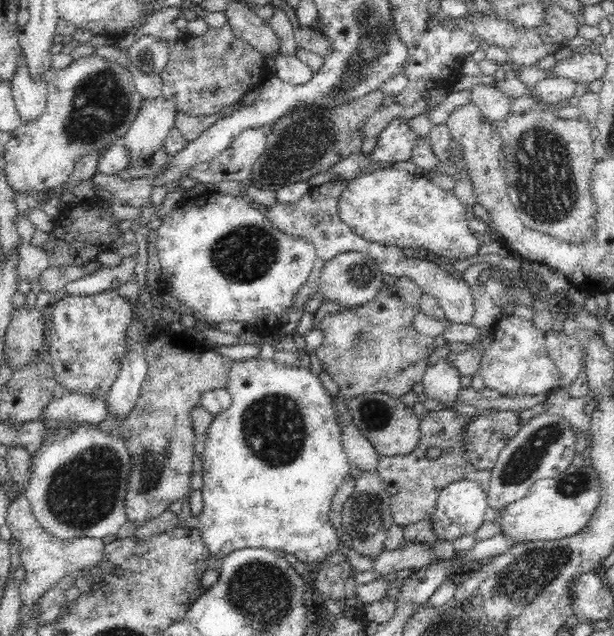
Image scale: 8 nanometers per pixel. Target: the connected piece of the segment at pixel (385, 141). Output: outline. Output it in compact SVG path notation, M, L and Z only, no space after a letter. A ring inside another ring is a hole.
M395 117L389 125L377 136L377 145L367 154L369 161L379 163L400 163L408 161L412 147L424 136L417 135L409 129L403 117Z

